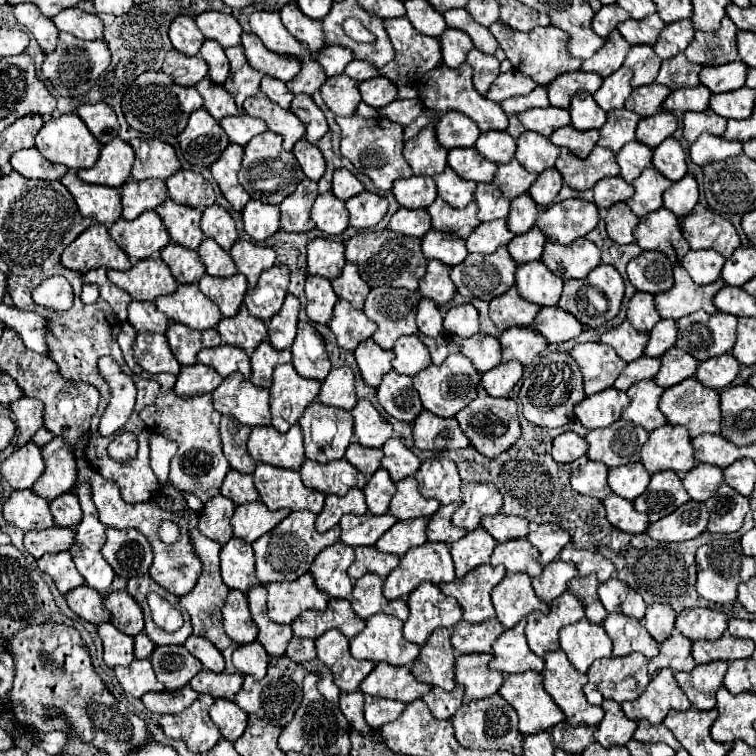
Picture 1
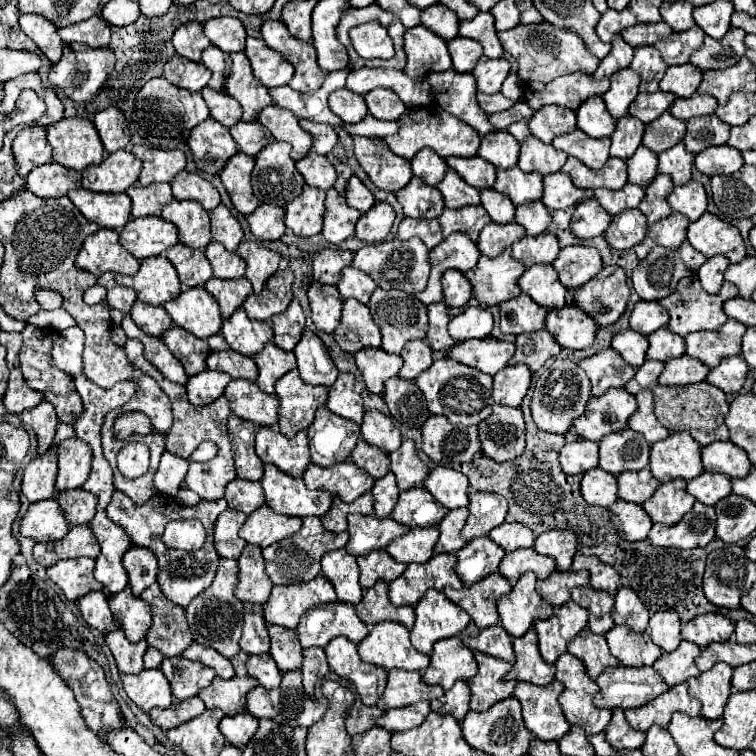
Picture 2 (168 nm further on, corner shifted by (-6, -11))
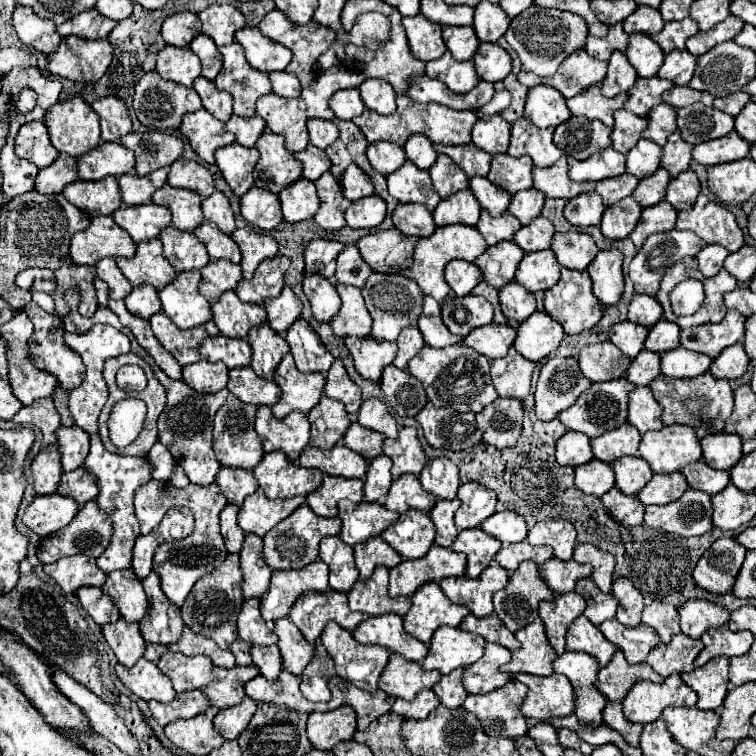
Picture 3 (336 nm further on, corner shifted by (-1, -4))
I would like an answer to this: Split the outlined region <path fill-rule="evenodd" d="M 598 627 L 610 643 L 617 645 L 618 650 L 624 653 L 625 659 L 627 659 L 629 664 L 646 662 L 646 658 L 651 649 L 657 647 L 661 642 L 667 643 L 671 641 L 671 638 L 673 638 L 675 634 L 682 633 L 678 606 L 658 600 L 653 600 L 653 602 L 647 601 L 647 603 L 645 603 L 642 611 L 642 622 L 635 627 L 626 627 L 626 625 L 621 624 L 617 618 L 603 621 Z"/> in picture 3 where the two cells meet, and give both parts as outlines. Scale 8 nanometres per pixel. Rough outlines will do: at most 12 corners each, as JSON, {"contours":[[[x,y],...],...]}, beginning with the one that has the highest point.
{"contours":[[[647,601],[642,623],[663,643],[682,633],[678,606]],[[614,618],[598,627],[629,664],[646,662],[662,642],[642,622],[626,627]]]}

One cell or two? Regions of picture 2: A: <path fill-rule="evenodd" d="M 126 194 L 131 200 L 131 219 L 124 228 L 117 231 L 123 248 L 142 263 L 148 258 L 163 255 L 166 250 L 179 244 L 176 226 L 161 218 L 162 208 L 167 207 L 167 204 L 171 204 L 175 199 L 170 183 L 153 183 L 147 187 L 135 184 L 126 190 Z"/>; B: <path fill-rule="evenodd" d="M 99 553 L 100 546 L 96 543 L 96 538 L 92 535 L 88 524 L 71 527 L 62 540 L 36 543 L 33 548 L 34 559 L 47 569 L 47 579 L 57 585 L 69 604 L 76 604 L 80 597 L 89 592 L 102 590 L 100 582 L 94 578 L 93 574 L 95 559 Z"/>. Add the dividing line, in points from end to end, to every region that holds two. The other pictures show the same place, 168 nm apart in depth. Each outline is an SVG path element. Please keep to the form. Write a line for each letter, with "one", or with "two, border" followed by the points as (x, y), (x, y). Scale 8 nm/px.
A: two, border (160, 216), (146, 215), (141, 218), (134, 217), (131, 219)
B: two, border (94, 559), (78, 556), (57, 561), (46, 568)

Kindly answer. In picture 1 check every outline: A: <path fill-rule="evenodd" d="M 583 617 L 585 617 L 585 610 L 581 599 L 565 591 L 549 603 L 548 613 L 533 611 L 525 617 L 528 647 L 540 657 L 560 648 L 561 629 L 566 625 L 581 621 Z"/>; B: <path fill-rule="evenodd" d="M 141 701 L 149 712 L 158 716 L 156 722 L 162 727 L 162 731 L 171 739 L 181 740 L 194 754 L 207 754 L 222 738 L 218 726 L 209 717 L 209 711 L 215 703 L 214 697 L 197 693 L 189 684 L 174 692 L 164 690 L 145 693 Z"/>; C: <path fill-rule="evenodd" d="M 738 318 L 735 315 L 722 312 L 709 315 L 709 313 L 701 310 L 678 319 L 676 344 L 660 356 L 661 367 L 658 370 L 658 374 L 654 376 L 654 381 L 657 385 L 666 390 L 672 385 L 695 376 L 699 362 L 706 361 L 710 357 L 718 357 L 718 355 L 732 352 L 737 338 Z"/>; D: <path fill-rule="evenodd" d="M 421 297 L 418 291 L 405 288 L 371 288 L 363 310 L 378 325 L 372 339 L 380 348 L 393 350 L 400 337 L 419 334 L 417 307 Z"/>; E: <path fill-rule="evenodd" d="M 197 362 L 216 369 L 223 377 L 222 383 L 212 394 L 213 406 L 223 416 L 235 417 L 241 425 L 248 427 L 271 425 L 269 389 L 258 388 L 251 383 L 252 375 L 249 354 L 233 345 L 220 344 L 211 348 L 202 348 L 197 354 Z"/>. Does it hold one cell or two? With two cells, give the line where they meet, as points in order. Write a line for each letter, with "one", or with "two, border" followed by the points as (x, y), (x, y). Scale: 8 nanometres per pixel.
A: one
B: two, border (199, 694), (179, 712), (164, 713), (158, 717)
C: two, border (675, 346), (686, 350), (699, 361)
D: one
E: two, border (223, 378), (238, 371), (245, 378), (249, 379)

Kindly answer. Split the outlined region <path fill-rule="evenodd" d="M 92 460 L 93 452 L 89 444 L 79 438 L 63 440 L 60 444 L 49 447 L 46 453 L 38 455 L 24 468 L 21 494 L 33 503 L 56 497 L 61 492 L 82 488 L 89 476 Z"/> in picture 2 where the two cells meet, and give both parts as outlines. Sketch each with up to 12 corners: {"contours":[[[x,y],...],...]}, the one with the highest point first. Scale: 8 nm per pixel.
{"contours":[[[79,438],[57,445],[55,493],[82,488],[93,452]],[[57,445],[24,468],[21,494],[56,497]]]}

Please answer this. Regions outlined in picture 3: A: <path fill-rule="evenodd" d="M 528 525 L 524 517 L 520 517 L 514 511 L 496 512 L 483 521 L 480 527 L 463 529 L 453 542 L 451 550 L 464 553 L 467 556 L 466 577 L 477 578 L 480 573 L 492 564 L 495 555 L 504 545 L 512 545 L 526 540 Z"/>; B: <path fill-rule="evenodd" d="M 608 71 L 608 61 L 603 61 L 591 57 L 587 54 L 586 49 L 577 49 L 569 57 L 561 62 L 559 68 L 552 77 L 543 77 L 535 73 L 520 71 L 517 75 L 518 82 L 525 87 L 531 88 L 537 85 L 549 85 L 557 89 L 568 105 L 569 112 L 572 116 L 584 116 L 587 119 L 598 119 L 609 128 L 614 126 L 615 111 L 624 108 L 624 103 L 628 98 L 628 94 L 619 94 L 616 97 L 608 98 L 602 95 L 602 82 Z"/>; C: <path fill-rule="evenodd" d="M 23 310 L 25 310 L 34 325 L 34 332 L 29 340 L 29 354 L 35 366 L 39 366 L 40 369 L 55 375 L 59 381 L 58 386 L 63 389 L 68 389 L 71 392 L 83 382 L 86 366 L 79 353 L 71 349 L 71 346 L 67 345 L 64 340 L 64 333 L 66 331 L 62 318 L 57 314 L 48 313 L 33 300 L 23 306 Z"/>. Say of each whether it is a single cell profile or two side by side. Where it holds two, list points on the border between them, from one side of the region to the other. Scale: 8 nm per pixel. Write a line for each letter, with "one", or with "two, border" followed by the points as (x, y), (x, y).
A: two, border (480, 528), (492, 534), (502, 545)
B: two, border (601, 84), (593, 84), (565, 99)
C: one

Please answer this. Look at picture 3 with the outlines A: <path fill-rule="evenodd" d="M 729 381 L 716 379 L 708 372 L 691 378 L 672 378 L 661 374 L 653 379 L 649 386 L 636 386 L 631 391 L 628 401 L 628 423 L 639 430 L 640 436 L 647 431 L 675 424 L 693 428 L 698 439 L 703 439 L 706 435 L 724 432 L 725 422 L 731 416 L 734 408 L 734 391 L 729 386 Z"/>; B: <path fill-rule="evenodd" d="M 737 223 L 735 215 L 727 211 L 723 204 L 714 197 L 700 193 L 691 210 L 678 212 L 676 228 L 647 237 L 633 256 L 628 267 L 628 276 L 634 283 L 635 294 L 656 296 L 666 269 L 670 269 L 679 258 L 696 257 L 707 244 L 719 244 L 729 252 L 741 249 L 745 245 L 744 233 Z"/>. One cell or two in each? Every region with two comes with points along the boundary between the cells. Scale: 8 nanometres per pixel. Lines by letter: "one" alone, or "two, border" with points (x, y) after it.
A: two, border (649, 386), (656, 402), (662, 408), (661, 421), (663, 426)
B: two, border (675, 228), (678, 230), (690, 230), (708, 243)

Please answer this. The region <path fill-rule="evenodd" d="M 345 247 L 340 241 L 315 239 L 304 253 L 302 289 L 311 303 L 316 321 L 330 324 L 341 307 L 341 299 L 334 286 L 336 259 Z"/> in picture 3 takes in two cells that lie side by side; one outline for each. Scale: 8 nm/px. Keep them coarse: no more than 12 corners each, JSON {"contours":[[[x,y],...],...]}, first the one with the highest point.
{"contours":[[[315,239],[304,253],[304,274],[334,279],[340,241]],[[304,274],[314,319],[330,324],[341,307],[334,281]]]}

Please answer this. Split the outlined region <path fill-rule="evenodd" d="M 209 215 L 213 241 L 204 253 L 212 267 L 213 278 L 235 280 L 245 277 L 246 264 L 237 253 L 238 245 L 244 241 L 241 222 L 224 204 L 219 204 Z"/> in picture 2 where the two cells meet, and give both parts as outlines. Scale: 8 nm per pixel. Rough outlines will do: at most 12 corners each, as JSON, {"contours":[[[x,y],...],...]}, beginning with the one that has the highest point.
{"contours":[[[224,204],[209,215],[213,241],[237,252],[241,222]],[[212,241],[204,250],[213,278],[245,277],[246,264],[237,252]]]}

